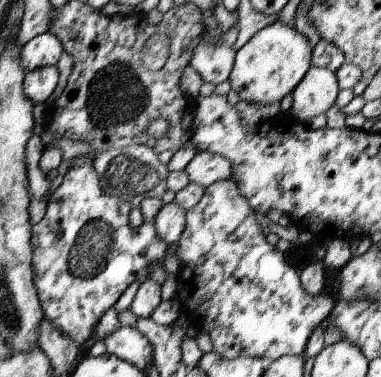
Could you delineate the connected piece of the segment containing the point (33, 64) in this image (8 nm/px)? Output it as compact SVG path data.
M52 32L37 35L21 48L21 65L25 75L35 69L55 66L64 53L62 42Z

